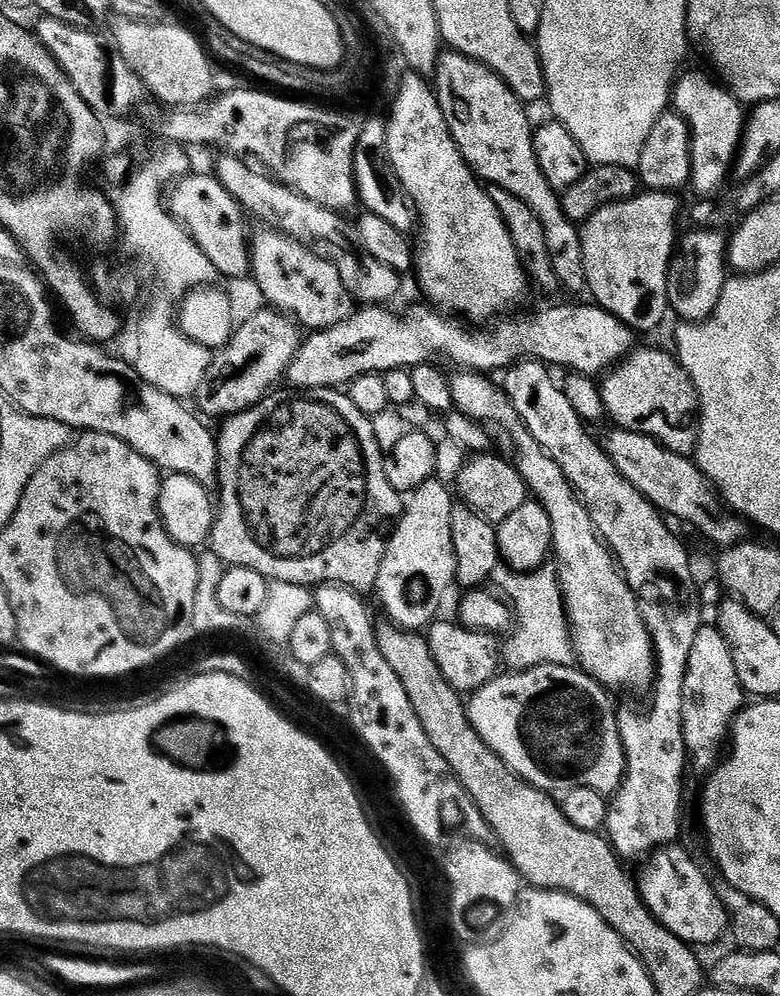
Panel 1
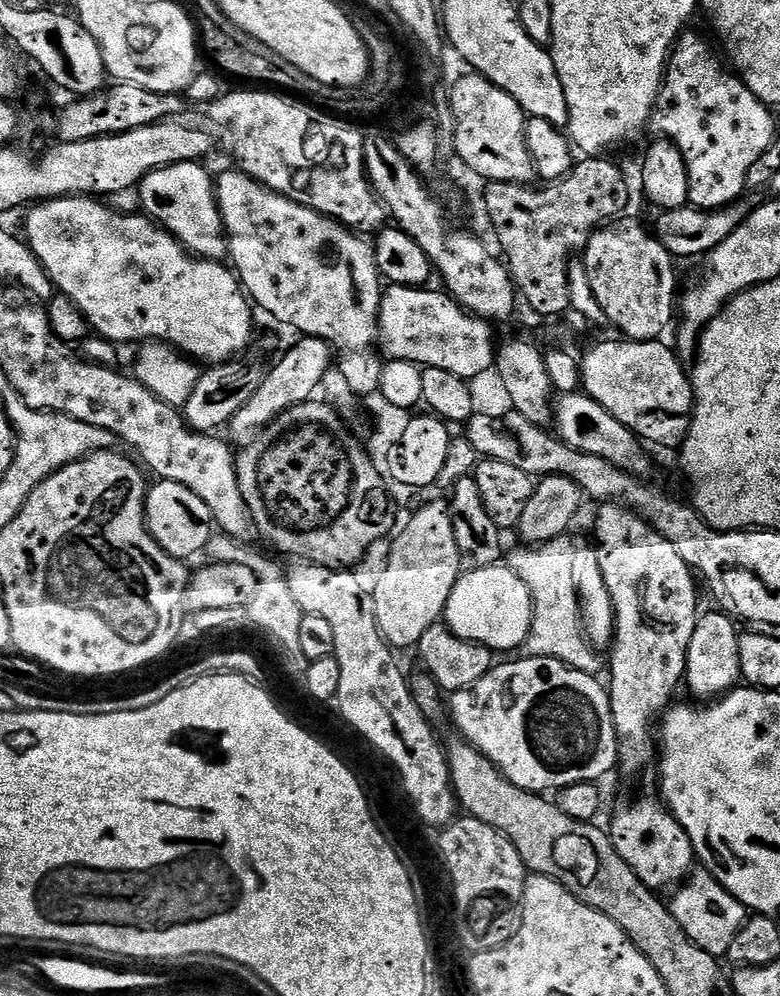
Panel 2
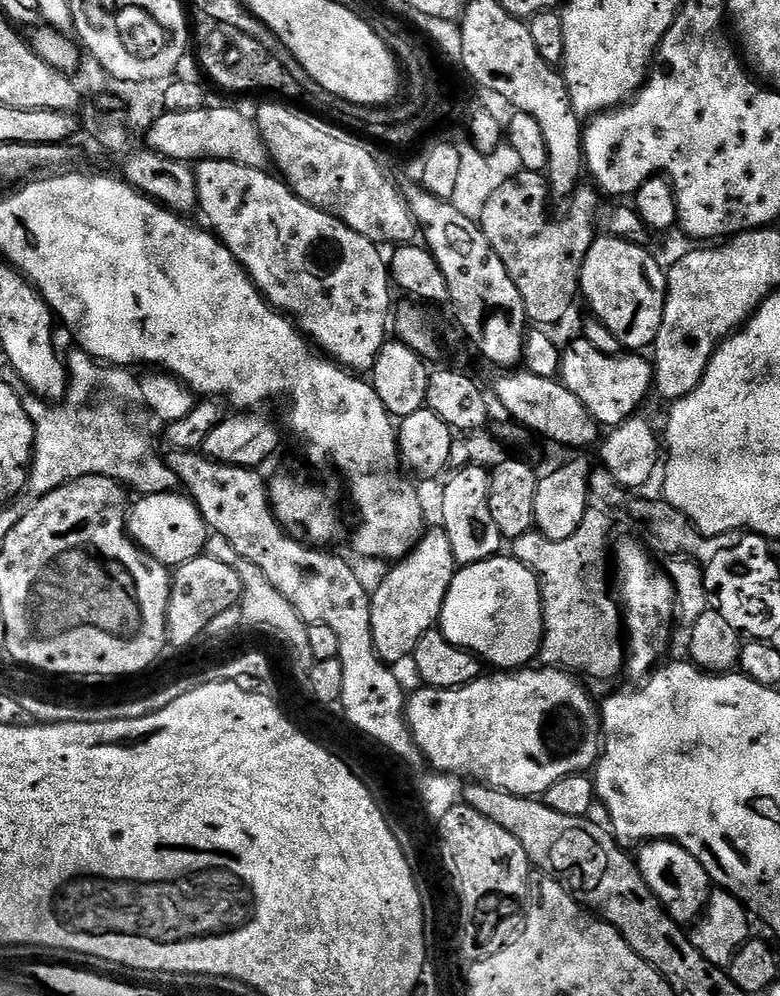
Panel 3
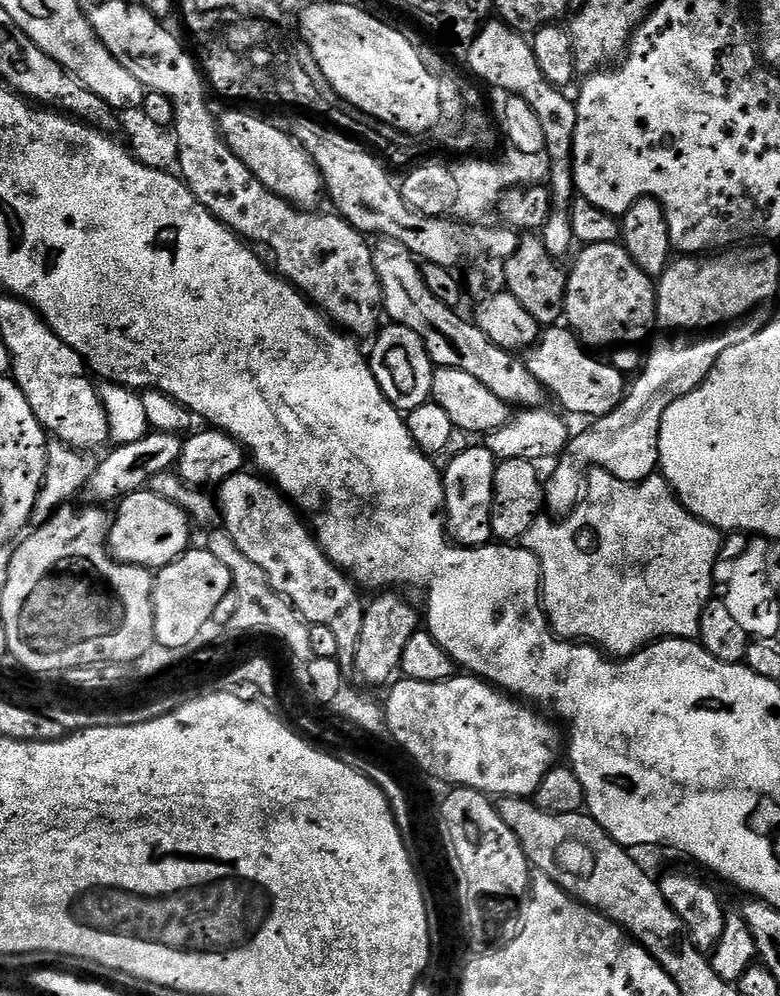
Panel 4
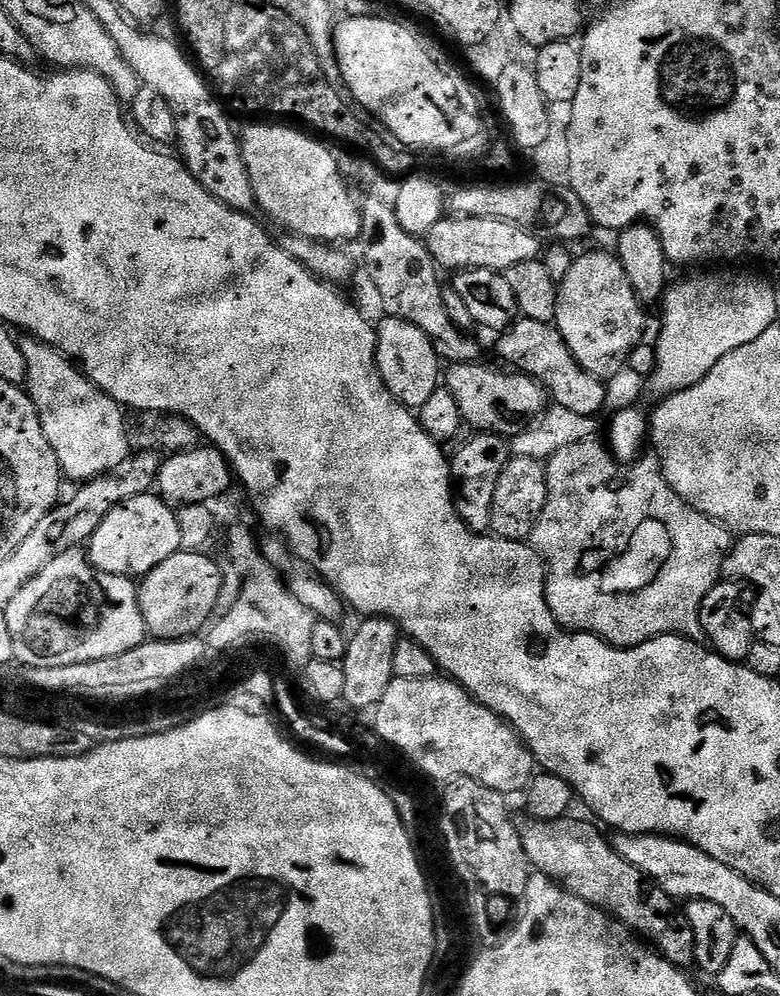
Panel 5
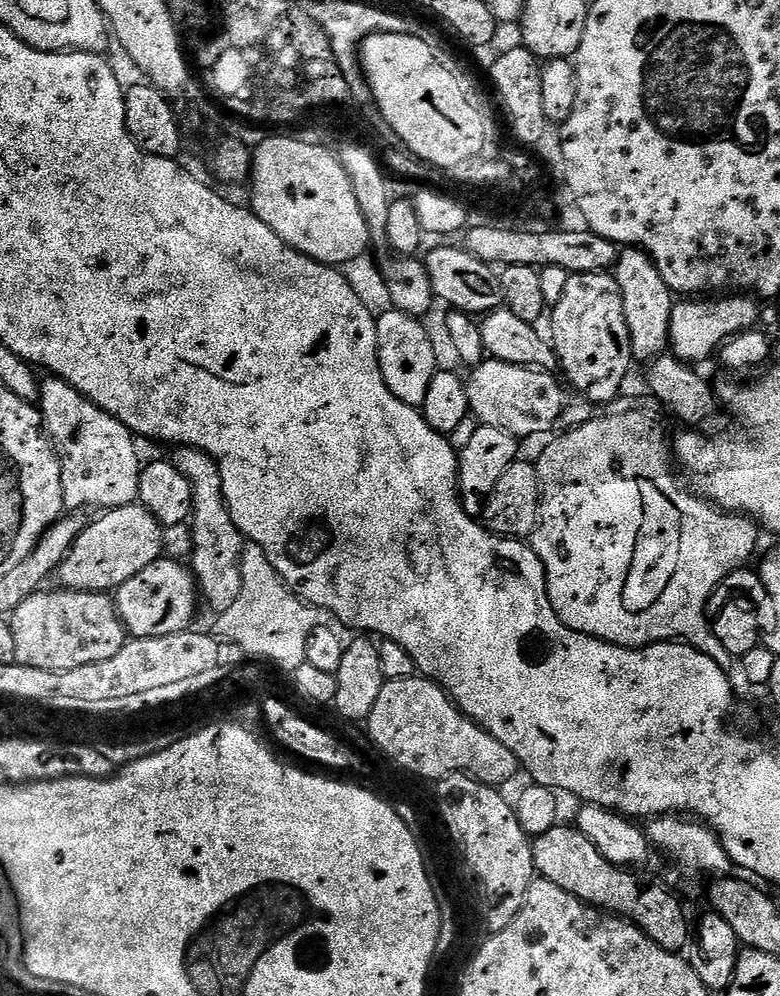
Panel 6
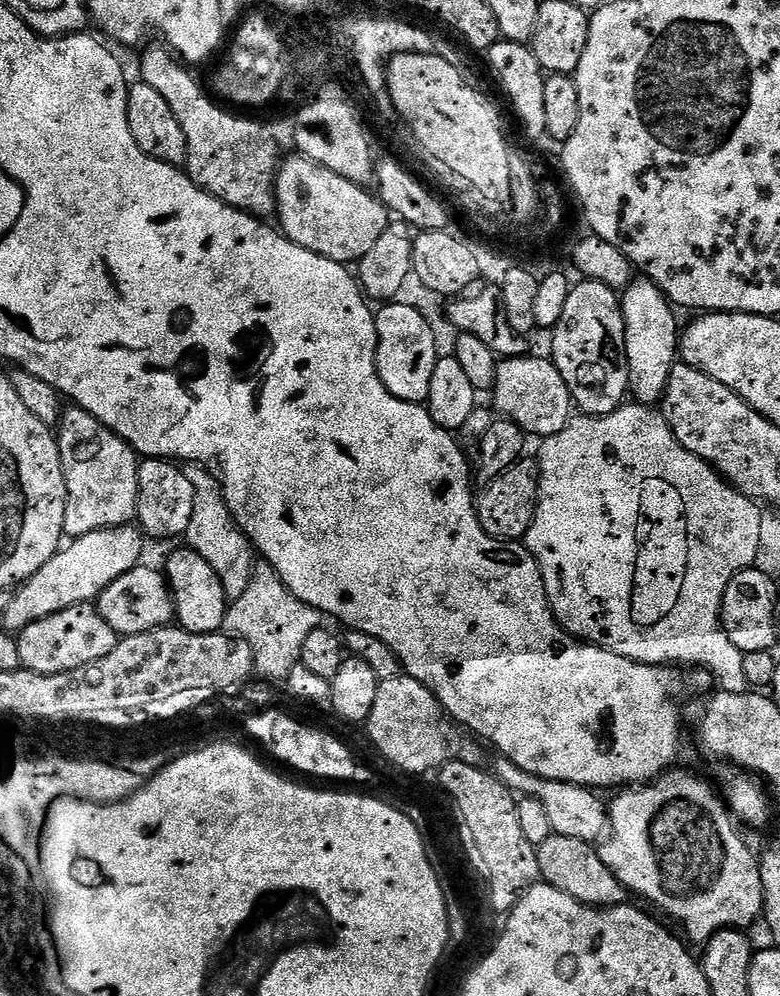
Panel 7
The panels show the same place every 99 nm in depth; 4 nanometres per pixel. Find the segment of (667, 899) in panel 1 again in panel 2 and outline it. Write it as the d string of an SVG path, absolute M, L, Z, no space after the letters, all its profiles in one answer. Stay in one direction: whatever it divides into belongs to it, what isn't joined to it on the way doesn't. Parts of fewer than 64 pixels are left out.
M703 866L689 872L688 879L679 885L671 896L672 900L667 901L667 906L674 914L678 926L686 930L686 938L690 938L694 946L706 950L706 954L717 958L727 957L730 942L734 942L746 919L744 904L738 902L734 894L727 892Z

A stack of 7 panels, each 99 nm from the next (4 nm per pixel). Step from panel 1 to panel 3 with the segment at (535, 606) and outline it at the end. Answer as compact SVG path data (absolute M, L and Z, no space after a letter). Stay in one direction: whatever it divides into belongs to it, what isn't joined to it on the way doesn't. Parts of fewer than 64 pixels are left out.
M592 506L582 518L582 526L578 526L570 538L547 540L540 532L533 530L510 544L513 558L531 568L540 583L544 643L540 646L539 663L571 670L592 680L612 680L626 668L622 609L613 597L612 600L608 597L610 584L604 581L604 559L610 556L608 516L605 509Z

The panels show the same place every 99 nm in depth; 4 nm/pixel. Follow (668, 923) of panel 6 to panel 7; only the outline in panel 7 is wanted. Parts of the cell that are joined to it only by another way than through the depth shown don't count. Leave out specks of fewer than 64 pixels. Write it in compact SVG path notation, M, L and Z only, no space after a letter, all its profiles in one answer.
M552 835L538 846L538 862L543 883L552 884L558 890L570 894L575 900L593 906L620 906L630 893L622 882L602 862L599 851L591 843L578 838Z

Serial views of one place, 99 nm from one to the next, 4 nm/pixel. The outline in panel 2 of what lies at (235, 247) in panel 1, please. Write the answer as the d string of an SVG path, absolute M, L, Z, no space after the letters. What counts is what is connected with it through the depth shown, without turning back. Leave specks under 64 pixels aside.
M191 160L154 170L140 179L138 193L140 192L140 204L145 208L141 209L160 227L165 228L171 236L175 236L193 256L201 260L220 262L228 256L228 236L224 232L222 214L216 201L216 185L213 173L208 173L203 168L204 166L203 163Z

